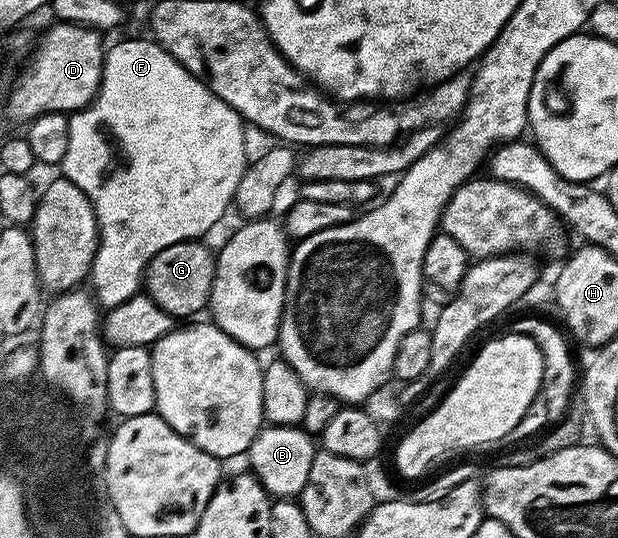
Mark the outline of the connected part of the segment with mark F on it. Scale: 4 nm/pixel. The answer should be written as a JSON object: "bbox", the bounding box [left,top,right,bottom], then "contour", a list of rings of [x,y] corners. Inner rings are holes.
{"bbox":[60,38,248,308],"contour":[[[126,38],[114,47],[107,49],[102,63],[102,83],[98,95],[90,105],[82,110],[73,111],[69,115],[68,152],[64,152],[64,160],[60,164],[65,178],[76,184],[77,188],[87,194],[98,222],[98,247],[95,250],[94,262],[91,264],[88,282],[94,285],[93,297],[97,305],[109,308],[116,304],[124,304],[133,294],[139,293],[146,277],[146,266],[162,249],[177,242],[190,239],[201,239],[208,228],[232,206],[236,184],[240,184],[240,176],[244,176],[248,165],[246,158],[246,130],[240,115],[233,110],[220,96],[216,96],[188,68],[184,68],[174,59],[159,42],[146,38]]]}

